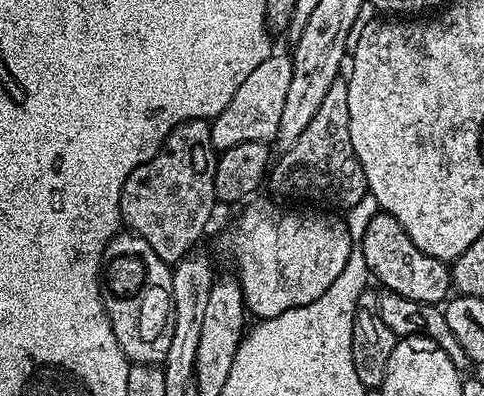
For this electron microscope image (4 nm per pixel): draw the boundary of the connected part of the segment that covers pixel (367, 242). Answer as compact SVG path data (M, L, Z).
M377 212L370 218L362 234L360 248L364 252L366 269L383 283L385 289L396 292L413 302L441 303L441 298L452 290L452 274L447 263L439 258L430 258L404 232L404 228L388 213Z

